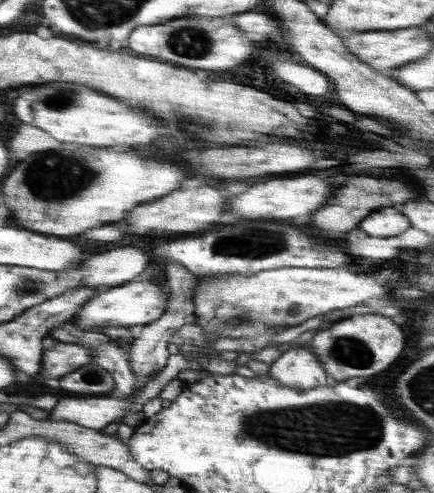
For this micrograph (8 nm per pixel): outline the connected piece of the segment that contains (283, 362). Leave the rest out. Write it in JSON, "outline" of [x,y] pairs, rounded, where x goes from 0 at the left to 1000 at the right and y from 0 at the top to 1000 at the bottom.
{"outline":[[[710,704],[664,708],[645,720],[641,732],[627,736],[622,767],[641,771],[650,781],[714,789],[733,781],[751,781],[753,751],[728,728],[728,720]]]}

